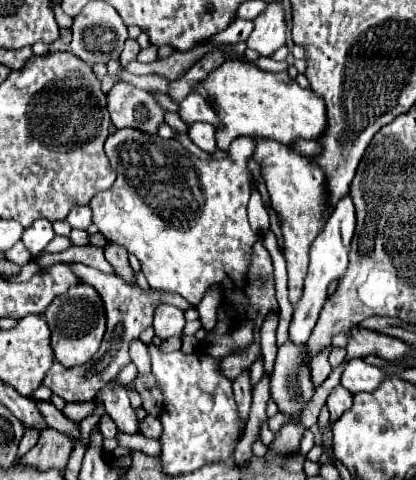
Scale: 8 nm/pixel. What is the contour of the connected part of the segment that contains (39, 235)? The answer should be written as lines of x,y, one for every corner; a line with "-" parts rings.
36,219
22,233
22,243
32,255
38,255
52,239
54,239
54,233
52,233
52,223
48,219

